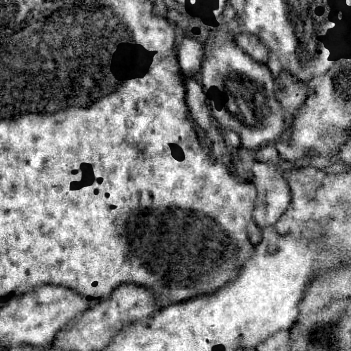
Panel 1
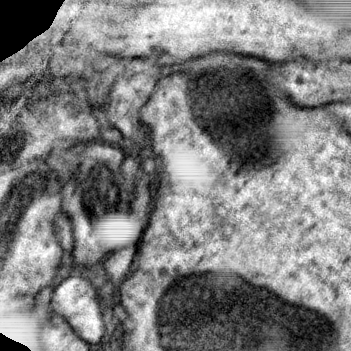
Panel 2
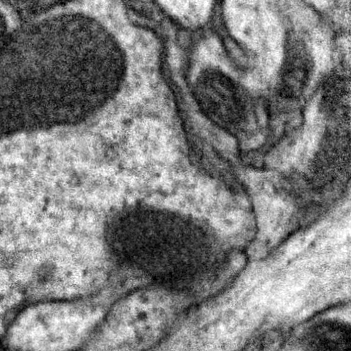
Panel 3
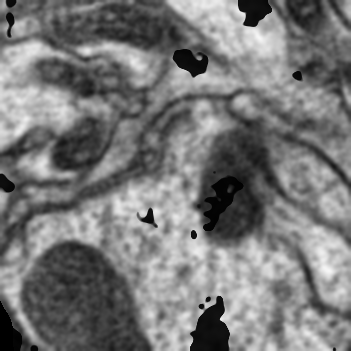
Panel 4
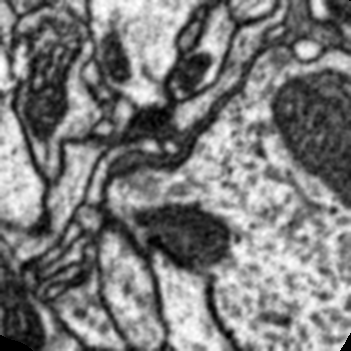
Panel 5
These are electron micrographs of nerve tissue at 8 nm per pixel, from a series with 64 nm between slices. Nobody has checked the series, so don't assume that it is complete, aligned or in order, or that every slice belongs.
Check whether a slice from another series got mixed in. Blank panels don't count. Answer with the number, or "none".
none

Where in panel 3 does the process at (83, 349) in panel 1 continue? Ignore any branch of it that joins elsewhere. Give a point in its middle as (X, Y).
(139, 319)

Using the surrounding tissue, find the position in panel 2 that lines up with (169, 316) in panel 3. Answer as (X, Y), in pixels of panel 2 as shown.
(278, 64)

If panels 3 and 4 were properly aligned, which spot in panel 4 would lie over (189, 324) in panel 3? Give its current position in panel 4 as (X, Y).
(310, 139)

